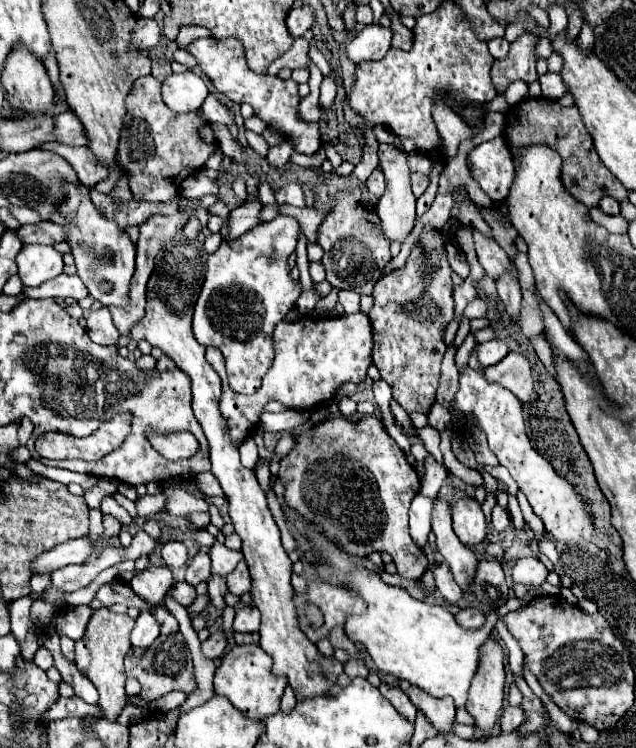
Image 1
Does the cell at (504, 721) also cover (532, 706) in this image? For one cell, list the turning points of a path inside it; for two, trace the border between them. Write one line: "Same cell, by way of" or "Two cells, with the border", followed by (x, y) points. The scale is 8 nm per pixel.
Two cells, with the border (516, 731), (516, 729), (523, 723), (524, 720), (524, 712), (521, 705)

